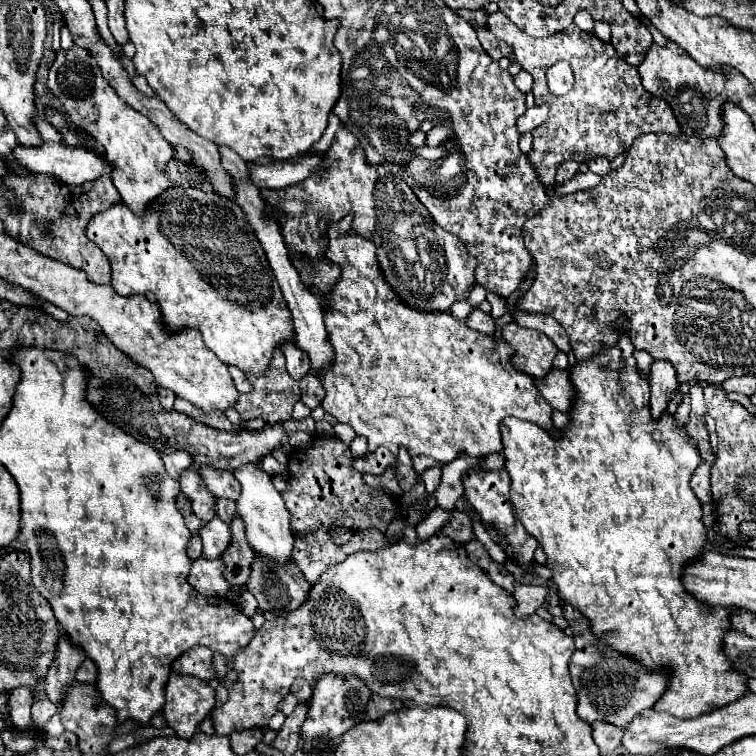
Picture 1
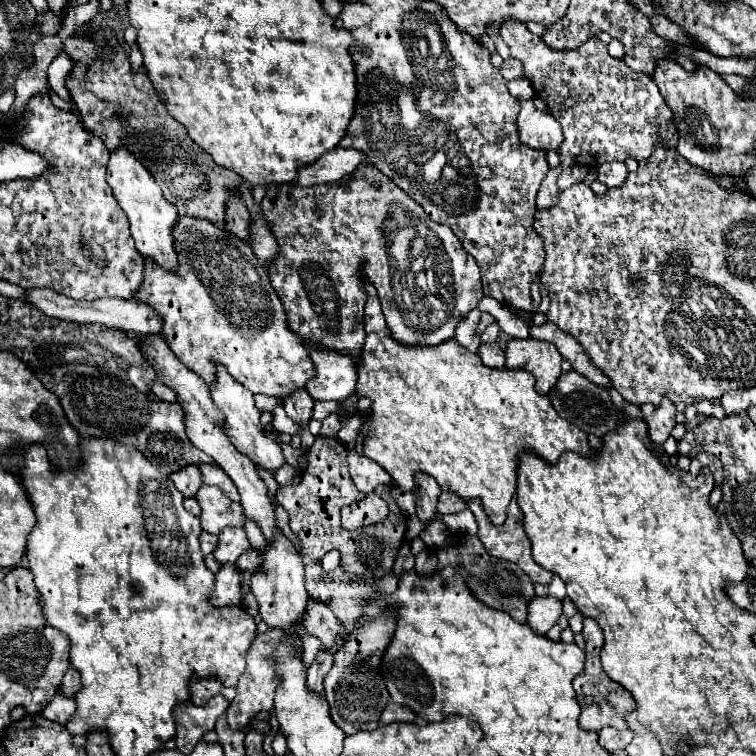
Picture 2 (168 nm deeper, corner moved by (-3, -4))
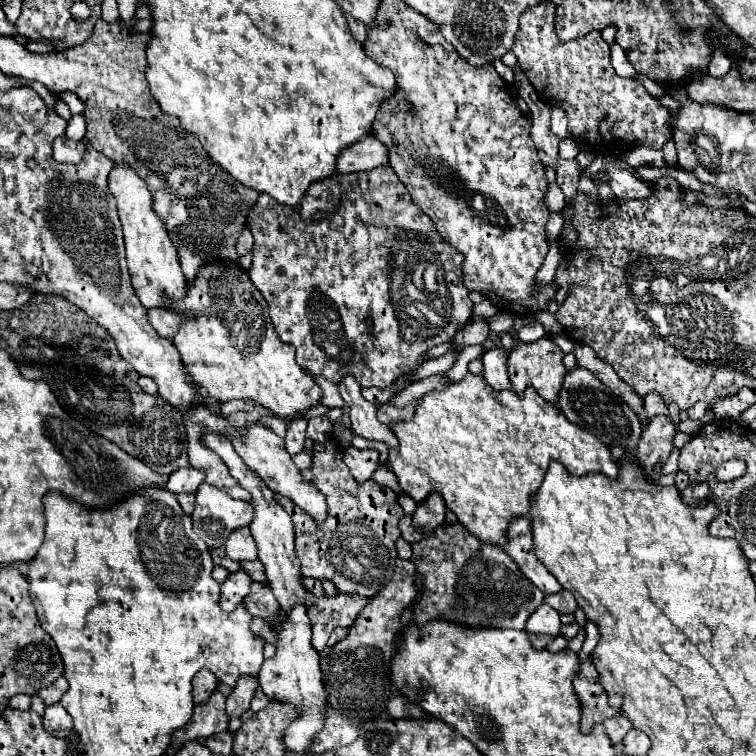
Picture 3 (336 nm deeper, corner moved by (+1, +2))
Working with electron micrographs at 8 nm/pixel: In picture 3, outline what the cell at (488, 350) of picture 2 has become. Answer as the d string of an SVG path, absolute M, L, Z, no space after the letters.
M490 348L482 356L484 378L494 390L510 388L510 380L506 372L506 358L508 358L508 352L504 348Z

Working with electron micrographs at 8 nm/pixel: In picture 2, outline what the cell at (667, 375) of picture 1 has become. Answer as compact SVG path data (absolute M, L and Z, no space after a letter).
M662 402L652 416L646 418L648 424L648 434L650 440L656 444L664 444L666 438L670 436L670 430L676 426L676 408L672 402Z

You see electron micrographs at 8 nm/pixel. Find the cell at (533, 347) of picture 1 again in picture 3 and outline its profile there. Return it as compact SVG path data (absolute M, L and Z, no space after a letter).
M544 336L536 342L518 342L510 356L508 356L508 376L510 376L510 382L512 382L512 388L518 392L518 396L522 396L524 388L526 386L534 386L536 392L548 400L548 402L554 402L556 396L558 396L558 390L562 386L562 380L566 376L566 368L562 364L562 356L564 352L552 342L552 338Z

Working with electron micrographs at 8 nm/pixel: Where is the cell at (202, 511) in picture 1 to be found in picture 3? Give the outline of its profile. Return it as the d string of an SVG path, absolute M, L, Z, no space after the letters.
M202 484L196 492L196 508L192 512L194 532L212 548L224 546L228 534L252 522L252 508L244 500L234 500L226 492Z

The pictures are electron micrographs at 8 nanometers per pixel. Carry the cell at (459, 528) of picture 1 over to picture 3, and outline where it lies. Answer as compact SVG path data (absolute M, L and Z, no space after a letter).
M404 516L400 520L400 530L402 530L402 538L406 538L408 542L420 542L424 538L424 530L416 528L412 524L412 518L410 516Z

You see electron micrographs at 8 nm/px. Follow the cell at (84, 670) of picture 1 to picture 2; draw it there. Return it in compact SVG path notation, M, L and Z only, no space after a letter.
M68 668L68 672L64 674L64 680L62 680L62 688L60 688L60 690L62 690L66 696L72 696L72 692L74 692L76 688L80 688L80 676L78 676L76 670Z

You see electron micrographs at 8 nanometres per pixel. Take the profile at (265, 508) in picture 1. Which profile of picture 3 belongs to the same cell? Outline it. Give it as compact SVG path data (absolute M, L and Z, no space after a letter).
M296 604L288 616L284 612L278 614L278 620L268 622L268 628L278 634L276 654L270 660L264 660L262 670L258 674L258 682L262 692L276 702L292 704L298 710L298 718L284 730L284 744L294 754L308 754L306 750L312 746L316 734L324 730L326 724L326 694L322 688L322 674L320 674L320 656L310 644L312 628L306 616L304 604Z

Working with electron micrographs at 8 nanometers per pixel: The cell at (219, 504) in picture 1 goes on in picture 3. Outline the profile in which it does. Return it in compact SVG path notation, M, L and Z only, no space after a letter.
M268 582L262 584L260 594L250 594L242 604L252 616L260 616L260 618L272 618L272 616L276 616L278 608L280 608L276 604L276 598L272 596L272 588L268 588Z

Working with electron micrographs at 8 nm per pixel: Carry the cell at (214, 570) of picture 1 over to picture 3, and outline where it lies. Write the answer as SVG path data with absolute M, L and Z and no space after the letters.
M236 570L228 574L228 578L222 582L222 594L219 604L225 612L232 612L236 606L250 594L250 576L244 574L244 570Z

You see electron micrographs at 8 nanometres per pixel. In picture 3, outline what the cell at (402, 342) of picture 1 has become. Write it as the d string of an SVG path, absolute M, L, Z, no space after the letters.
M468 372L464 380L450 382L444 390L432 390L418 400L414 416L410 420L400 420L390 426L398 438L398 448L394 450L396 458L388 458L386 466L396 474L400 488L422 502L430 492L440 492L446 500L446 506L458 516L458 520L476 534L486 544L504 546L504 530L508 522L516 516L526 516L530 510L530 496L540 488L542 478L552 460L562 462L570 474L588 474L602 472L606 476L616 476L618 466L608 456L608 448L584 428L572 424L554 404L548 404L542 396L534 392L532 386L524 390L524 396L518 396L512 388L496 392L484 376Z

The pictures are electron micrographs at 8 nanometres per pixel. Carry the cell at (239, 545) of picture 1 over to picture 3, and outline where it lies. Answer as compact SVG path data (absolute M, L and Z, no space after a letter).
M244 560L244 562L240 562L240 566L242 566L242 570L244 570L252 580L256 580L256 582L266 582L264 566L260 564L260 560L252 560L252 562Z

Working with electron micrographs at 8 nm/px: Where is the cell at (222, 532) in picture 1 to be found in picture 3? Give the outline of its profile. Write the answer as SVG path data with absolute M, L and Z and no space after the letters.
M248 526L238 528L236 532L232 532L232 536L228 536L226 540L226 556L240 562L240 560L256 560L256 546L254 546L254 538L248 530Z

